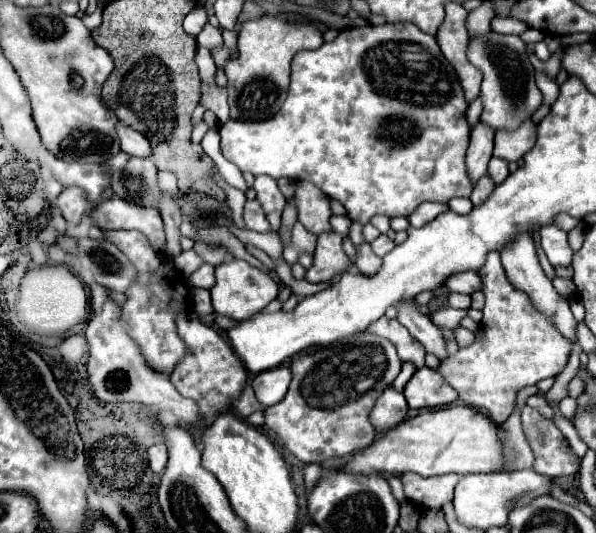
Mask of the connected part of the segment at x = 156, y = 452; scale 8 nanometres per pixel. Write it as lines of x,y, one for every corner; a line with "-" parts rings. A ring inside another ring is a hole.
159,443
159,445
153,445
147,449
147,455
149,455
149,467
153,473
163,473
165,465
167,465
167,445
165,443

